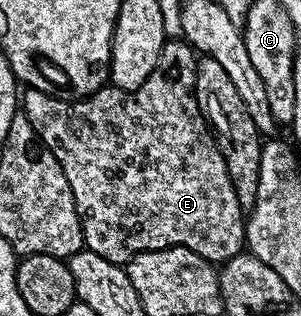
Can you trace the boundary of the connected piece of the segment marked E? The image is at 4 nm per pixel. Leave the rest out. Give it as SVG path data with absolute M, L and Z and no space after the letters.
M169 40L161 49L159 64L155 68L155 72L151 72L151 76L147 76L147 80L138 90L120 90L118 86L106 84L89 97L76 100L32 88L24 91L26 94L23 113L27 116L27 120L31 120L35 132L41 137L45 147L53 153L55 160L59 160L59 164L63 168L63 176L67 176L67 184L71 184L71 192L77 205L77 214L81 218L81 231L85 237L84 249L103 256L103 260L128 264L136 254L141 254L144 250L162 250L172 246L182 246L199 256L203 256L208 262L223 264L229 258L235 257L246 249L246 215L235 196L235 188L231 184L227 164L217 147L217 139L213 131L209 129L209 123L205 121L197 103L195 80L197 79L198 61L198 55L188 42Z

